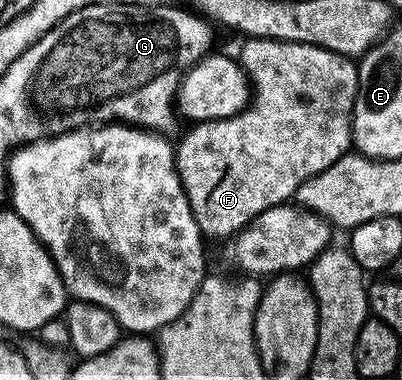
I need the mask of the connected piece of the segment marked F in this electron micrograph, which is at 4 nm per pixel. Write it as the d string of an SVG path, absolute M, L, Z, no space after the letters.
M253 37L243 42L245 45L238 52L240 66L248 74L248 80L252 86L252 99L248 102L247 107L238 115L218 119L217 121L202 121L191 126L192 129L184 138L181 139L180 145L175 146L176 170L180 176L182 187L186 191L186 199L190 203L190 211L198 223L201 234L205 238L225 237L231 239L236 236L239 229L244 229L262 211L266 211L275 205L283 205L291 202L295 198L298 187L306 179L326 171L336 162L340 156L349 152L352 145L352 108L356 98L356 66L357 62L350 57L343 57L329 49L323 49L310 43L294 43L293 41L275 41L265 37Z

